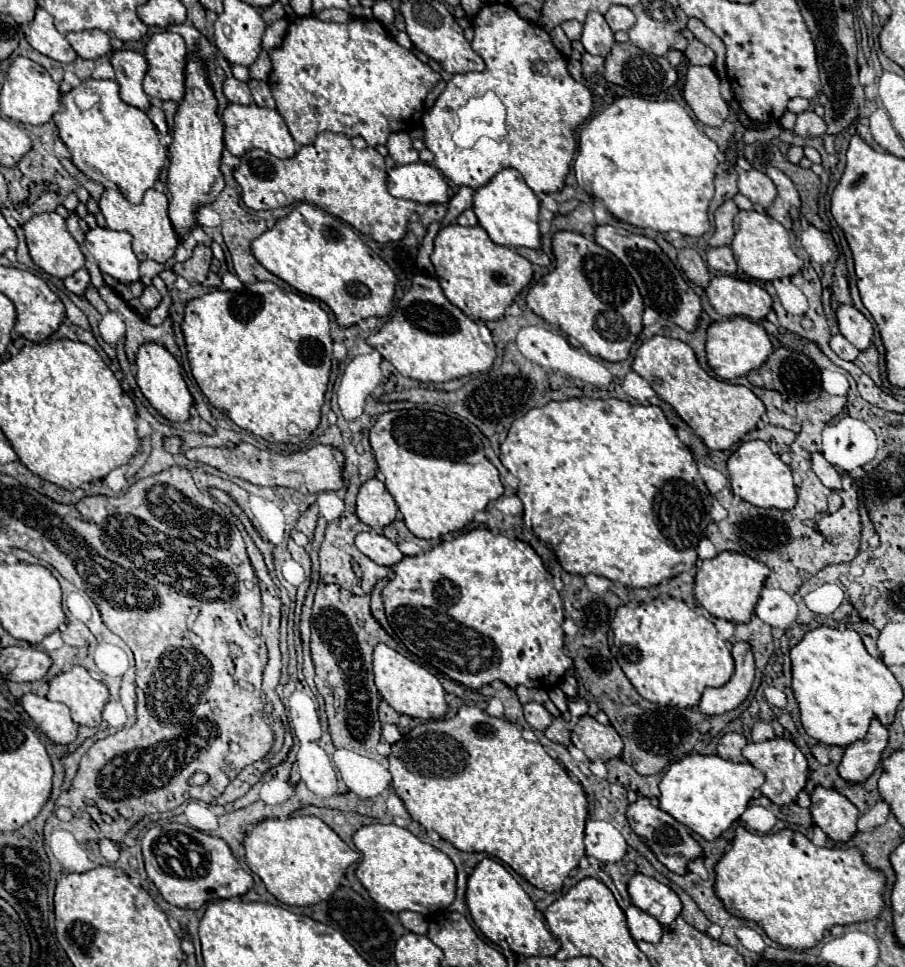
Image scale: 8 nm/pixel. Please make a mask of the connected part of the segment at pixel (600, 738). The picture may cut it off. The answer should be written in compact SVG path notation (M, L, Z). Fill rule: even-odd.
M580 717L578 725L572 731L572 743L586 753L590 761L602 759L610 761L614 757L620 757L622 753L622 739L616 733L612 725L602 725L594 717Z

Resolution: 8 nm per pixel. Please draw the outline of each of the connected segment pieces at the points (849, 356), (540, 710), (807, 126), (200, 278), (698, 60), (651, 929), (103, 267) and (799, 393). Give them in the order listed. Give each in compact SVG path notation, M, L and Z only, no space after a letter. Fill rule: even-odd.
M834 335L832 337L832 341L830 341L830 347L832 347L832 351L838 355L838 357L842 357L842 359L846 359L846 361L854 361L856 357L858 357L858 349L844 337L844 335Z
M534 701L524 705L524 717L526 717L528 725L536 731L544 731L554 721L554 717L540 703L534 703Z
M804 111L798 115L794 133L802 135L802 137L820 137L820 135L824 135L824 131L826 131L824 119L820 115L816 115L814 111Z
M196 247L192 257L184 263L176 263L172 267L172 271L180 277L184 277L188 283L204 283L206 275L208 275L208 267L210 267L210 259L212 259L212 251L210 247Z
M690 39L688 41L688 49L684 49L684 57L692 63L692 65L712 65L714 63L714 53L712 49L708 49L702 41L698 39Z
M630 905L626 909L626 919L628 919L628 929L634 941L648 941L648 943L658 943L662 937L662 925L648 915L646 911Z
M94 227L86 233L84 249L96 261L102 273L112 275L120 283L132 283L140 279L140 261L132 251L130 233L112 231L108 227Z
M778 347L772 351L772 357L768 357L768 361L760 367L754 369L752 373L746 375L746 379L754 385L754 387L764 387L764 389L774 389L778 391L784 399L790 401L814 401L818 399L822 385L820 385L820 369L812 363L812 359L808 355L804 355L798 349L788 349L788 347Z

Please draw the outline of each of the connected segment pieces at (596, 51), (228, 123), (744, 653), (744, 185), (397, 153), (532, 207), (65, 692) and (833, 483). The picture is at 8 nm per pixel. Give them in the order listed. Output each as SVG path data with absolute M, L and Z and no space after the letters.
M590 11L582 23L580 41L590 55L606 57L614 45L614 35L612 35L608 23L604 21L604 17L600 13Z
M230 103L222 113L222 121L224 121L224 145L236 157L242 157L250 149L264 149L280 159L290 159L296 155L296 143L276 109L258 107L256 103L252 105Z
M748 641L732 643L732 657L736 671L732 679L722 687L708 687L700 699L700 711L704 715L722 715L736 709L750 693L754 681L754 655Z
M756 169L750 171L740 171L738 175L738 189L742 195L746 195L752 203L760 203L764 209L774 201L776 197L776 187L774 183Z
M404 131L392 133L392 135L388 137L386 147L388 147L390 157L392 157L398 165L418 161L418 151L412 147L412 141L410 141L408 133L404 133Z
M516 169L498 171L484 187L474 191L472 205L478 223L484 227L488 237L504 247L530 247L540 249L540 231L538 231L538 209L540 201L534 191L524 183L524 177Z
M74 665L70 671L64 671L50 681L46 697L68 705L74 723L98 727L102 723L102 709L108 695L104 683L92 679L84 667Z
M812 453L810 463L812 463L814 473L818 475L818 479L820 479L826 487L830 487L830 489L840 489L840 487L842 487L840 473L838 473L832 465L828 465L828 461L826 461L826 457L824 457L822 453Z

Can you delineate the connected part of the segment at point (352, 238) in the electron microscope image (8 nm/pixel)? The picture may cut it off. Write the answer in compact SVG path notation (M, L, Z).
M300 203L284 219L276 221L272 229L264 231L260 237L256 237L256 241L252 241L252 253L268 271L278 275L286 283L290 283L294 289L324 301L334 311L340 327L356 325L360 319L366 319L372 315L386 317L392 311L397 283L394 271L378 255L370 253L368 245L364 245L364 241L356 235L356 231L348 223L322 211L316 205Z

